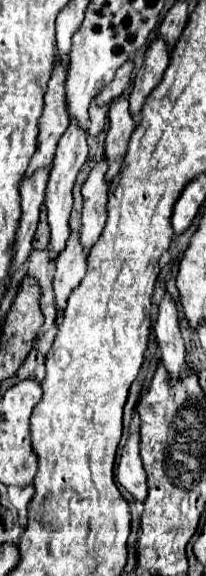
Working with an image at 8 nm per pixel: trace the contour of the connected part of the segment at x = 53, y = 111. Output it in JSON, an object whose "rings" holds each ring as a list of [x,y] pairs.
{"rings":[[[57,59],[49,79],[49,89],[45,93],[43,115],[39,119],[37,151],[29,163],[29,169],[25,171],[25,177],[31,177],[37,169],[45,169],[53,163],[57,141],[69,127],[69,117],[65,111],[65,75],[67,75],[67,65],[63,65]]]}

